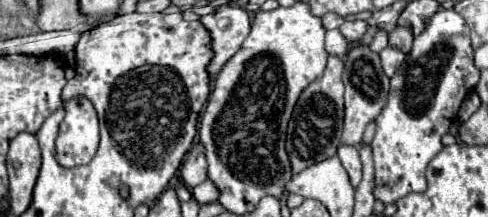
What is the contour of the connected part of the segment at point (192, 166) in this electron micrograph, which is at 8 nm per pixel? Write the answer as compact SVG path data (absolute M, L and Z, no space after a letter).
M196 143L196 145L188 151L188 155L186 155L186 159L184 159L182 177L184 177L184 181L186 181L188 187L196 187L196 185L200 185L202 181L208 179L208 175L206 175L208 163L206 163L204 151L206 151L204 145L202 145L202 143Z

